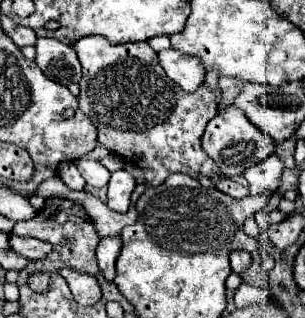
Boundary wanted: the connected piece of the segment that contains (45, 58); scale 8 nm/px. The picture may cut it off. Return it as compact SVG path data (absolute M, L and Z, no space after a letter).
M56 38L36 40L36 64L42 74L62 86L80 82L80 62L72 46L58 42Z

